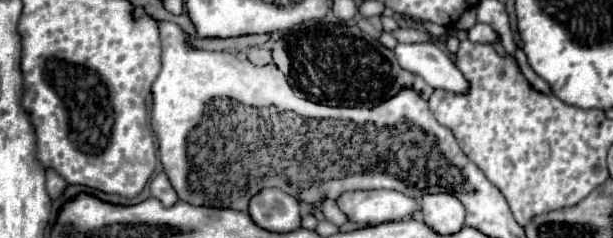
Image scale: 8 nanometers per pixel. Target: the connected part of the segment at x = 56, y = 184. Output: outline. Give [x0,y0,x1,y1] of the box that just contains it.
[46,170,66,200]

